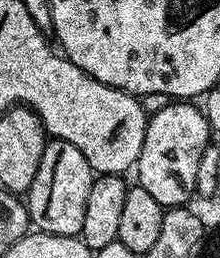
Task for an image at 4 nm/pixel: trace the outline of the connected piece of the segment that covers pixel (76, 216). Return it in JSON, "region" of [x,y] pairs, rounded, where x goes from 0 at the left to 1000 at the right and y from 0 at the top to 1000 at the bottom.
{"region":[[[223,543],[191,585],[191,632],[173,632],[173,678],[155,678],[155,709],[118,752],[132,860],[191,903],[350,915],[373,895],[391,767],[409,760],[423,698],[427,674],[409,632],[391,632],[391,601],[373,601],[336,554]]]}

